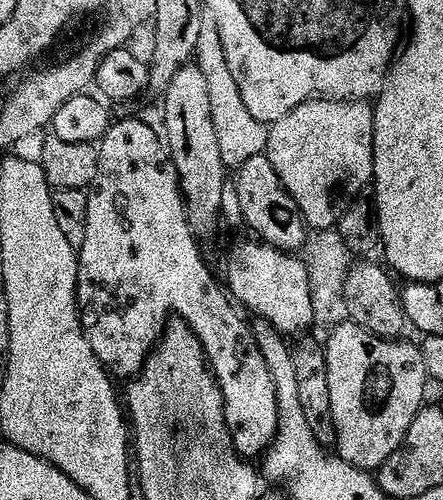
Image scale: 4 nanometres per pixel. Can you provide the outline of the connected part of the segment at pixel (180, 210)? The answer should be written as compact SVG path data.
M132 116L116 121L98 143L97 149L99 171L87 195L87 239L77 251L77 296L83 320L83 335L89 340L89 348L93 348L97 360L112 379L130 380L143 371L143 365L147 363L151 351L159 345L169 319L174 316L184 322L195 333L197 340L201 340L207 361L211 364L215 379L219 381L235 451L244 460L255 460L251 458L258 459L266 455L279 427L277 388L273 388L273 378L254 338L252 327L248 320L246 322L242 318L244 315L237 309L220 279L218 282L211 275L211 270L195 243L197 235L191 229L191 221L187 219L187 204L183 201L183 191L179 188L179 174L171 162L165 142L158 138L146 121Z

